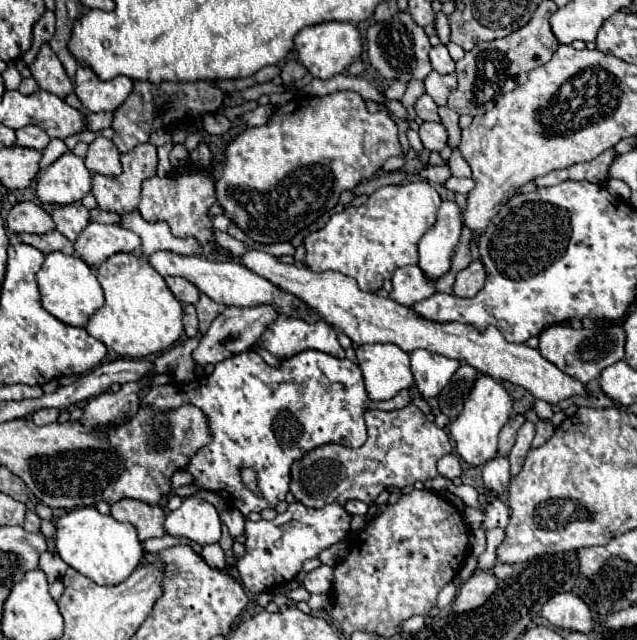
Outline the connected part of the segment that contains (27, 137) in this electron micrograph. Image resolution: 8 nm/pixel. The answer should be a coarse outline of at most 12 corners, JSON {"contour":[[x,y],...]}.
{"contour":[[34,124],[16,132],[18,146],[42,150],[48,134]]}

